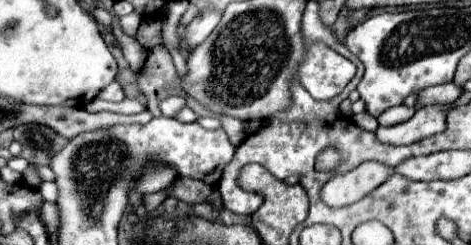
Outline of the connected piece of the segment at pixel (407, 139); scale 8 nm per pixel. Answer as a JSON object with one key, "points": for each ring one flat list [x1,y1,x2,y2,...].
{"points":[[425,105,417,109,417,113,409,121,403,121,391,127,379,127,375,135,381,143,411,145,429,135,445,131,445,119,449,109,451,105]]}

